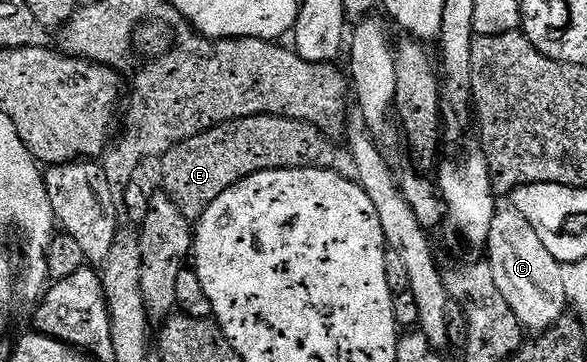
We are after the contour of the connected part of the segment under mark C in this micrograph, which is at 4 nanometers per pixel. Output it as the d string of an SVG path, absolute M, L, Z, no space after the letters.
M513 209L496 210L493 225L489 225L489 237L485 244L485 262L493 269L497 289L509 301L509 309L517 313L517 321L531 333L550 329L568 310L565 297L563 264L556 261L553 253L537 237L533 225Z

